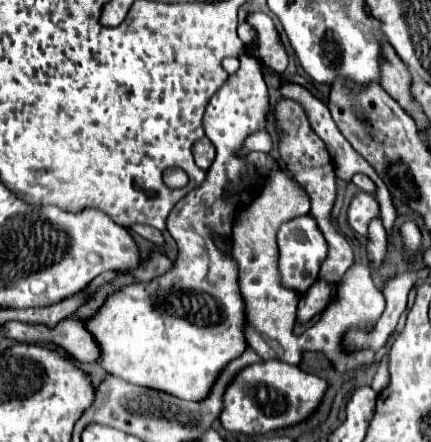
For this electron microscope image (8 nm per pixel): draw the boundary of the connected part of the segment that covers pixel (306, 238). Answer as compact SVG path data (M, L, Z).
M307 214L293 218L291 222L285 222L277 232L277 244L279 244L279 270L283 274L283 284L293 290L305 292L313 282L317 282L321 262L327 258L329 252L329 246L317 226L317 220L311 214Z

